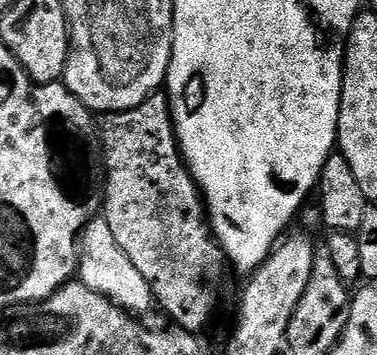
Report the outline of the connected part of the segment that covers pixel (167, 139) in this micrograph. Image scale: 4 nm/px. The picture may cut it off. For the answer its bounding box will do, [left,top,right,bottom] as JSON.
[102,94,226,332]

